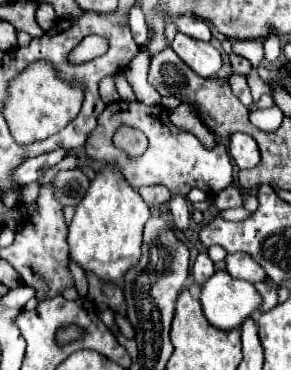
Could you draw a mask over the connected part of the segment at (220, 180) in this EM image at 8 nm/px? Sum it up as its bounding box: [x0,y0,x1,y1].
[84,102,234,196]

